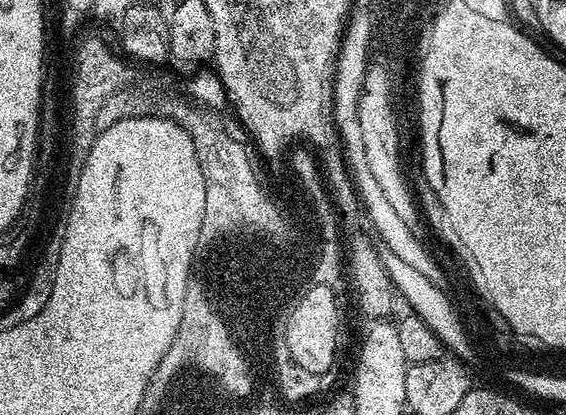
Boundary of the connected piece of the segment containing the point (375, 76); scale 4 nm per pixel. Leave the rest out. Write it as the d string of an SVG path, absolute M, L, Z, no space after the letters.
M368 67L362 81L362 93L358 101L358 121L362 121L363 148L366 161L374 178L382 189L383 196L390 201L391 207L399 218L417 236L423 236L424 227L420 224L420 215L416 212L416 203L412 200L412 191L408 188L408 179L404 176L404 167L400 164L400 131L392 120L392 98L394 91L388 88L388 79L380 67Z

